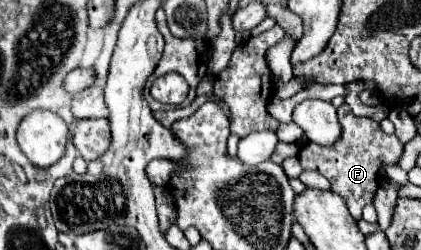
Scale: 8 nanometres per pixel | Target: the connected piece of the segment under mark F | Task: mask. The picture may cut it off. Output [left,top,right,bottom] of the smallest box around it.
[298,105,404,219]

